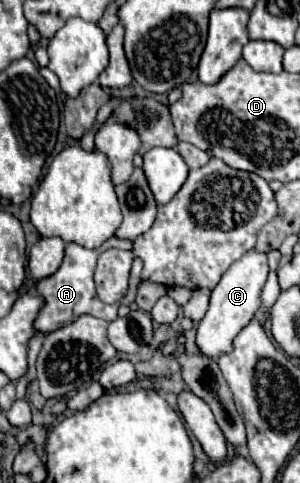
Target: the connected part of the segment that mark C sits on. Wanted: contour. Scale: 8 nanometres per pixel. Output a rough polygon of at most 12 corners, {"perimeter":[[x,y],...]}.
{"perimeter":[[249,250],[213,288],[203,356],[233,350],[261,308],[267,254]]}

